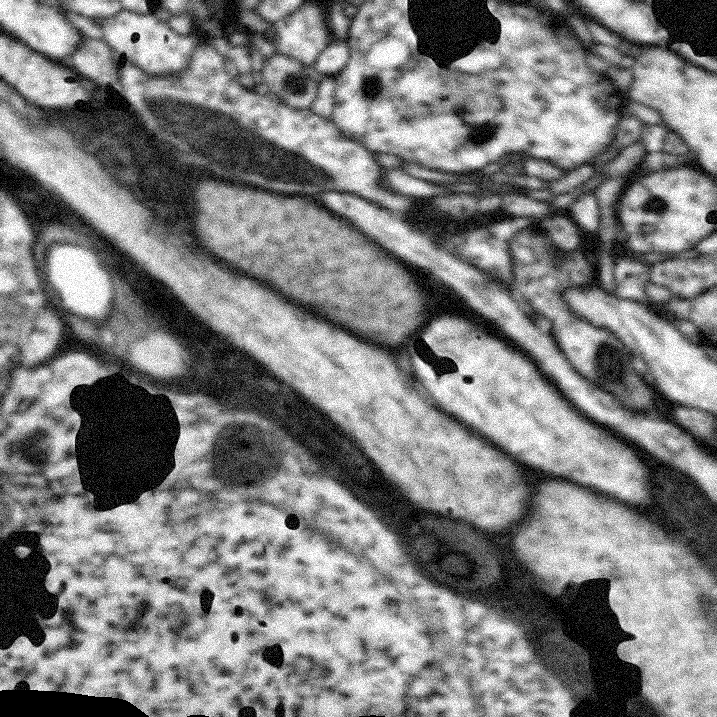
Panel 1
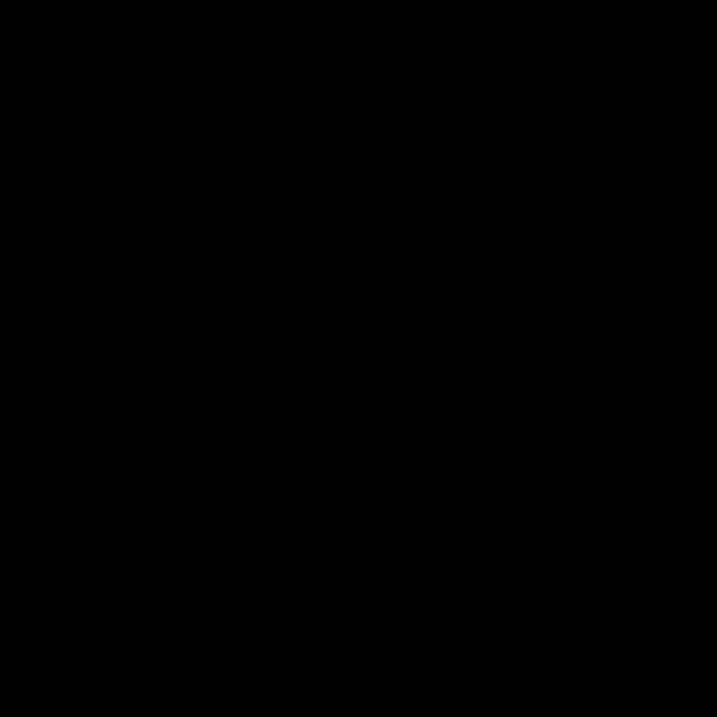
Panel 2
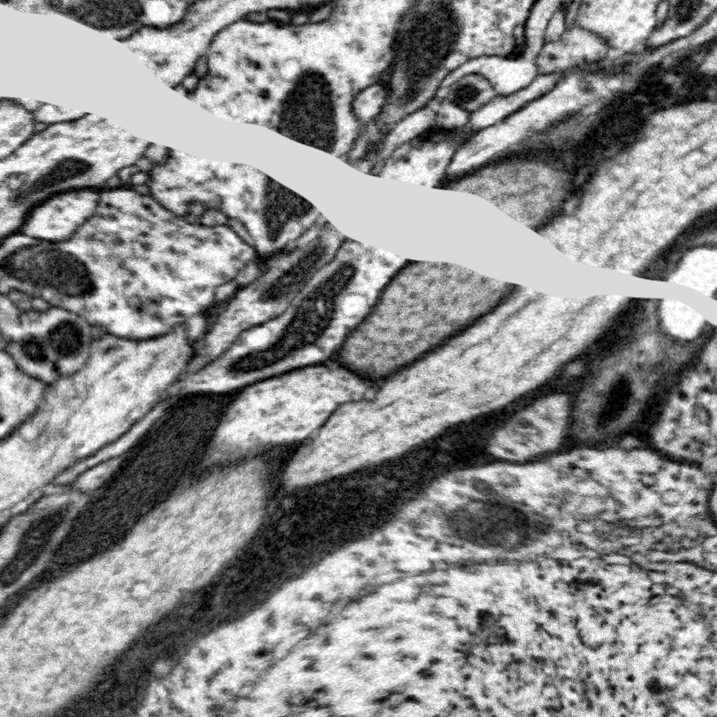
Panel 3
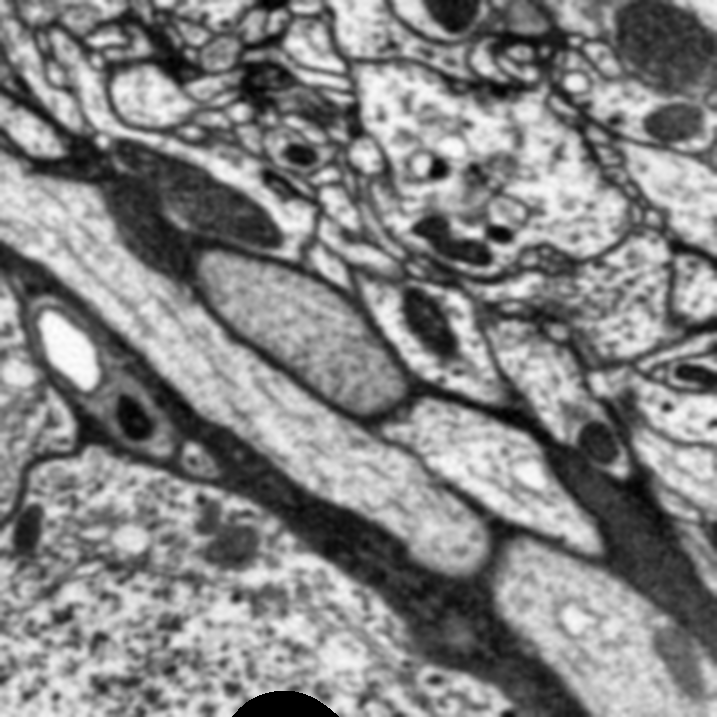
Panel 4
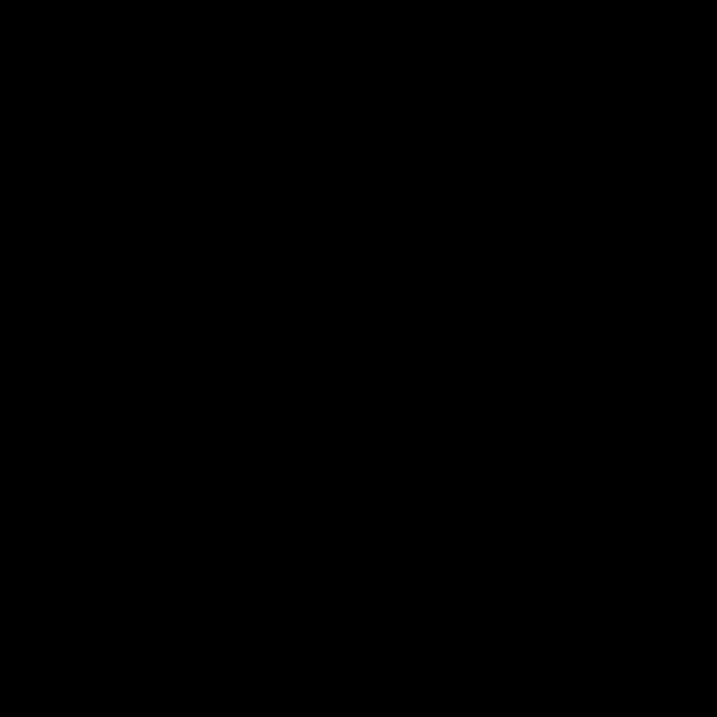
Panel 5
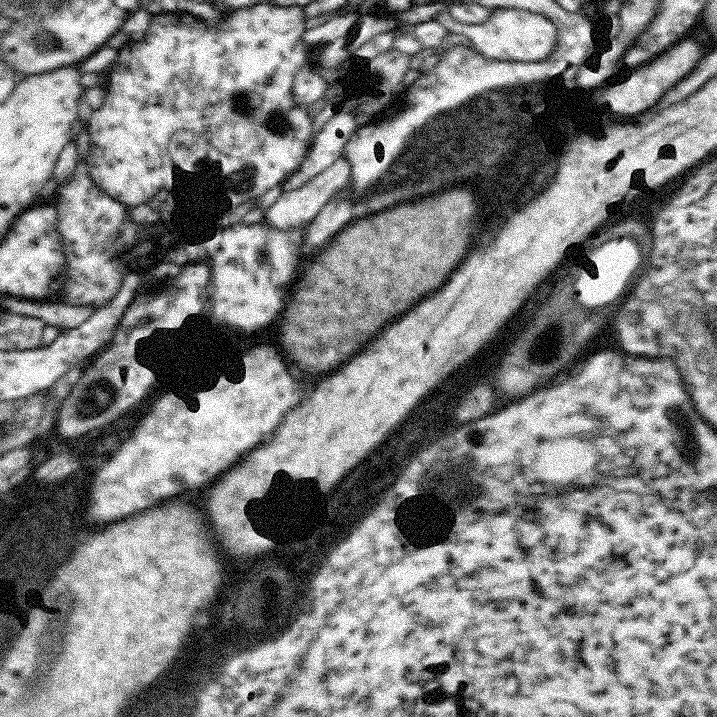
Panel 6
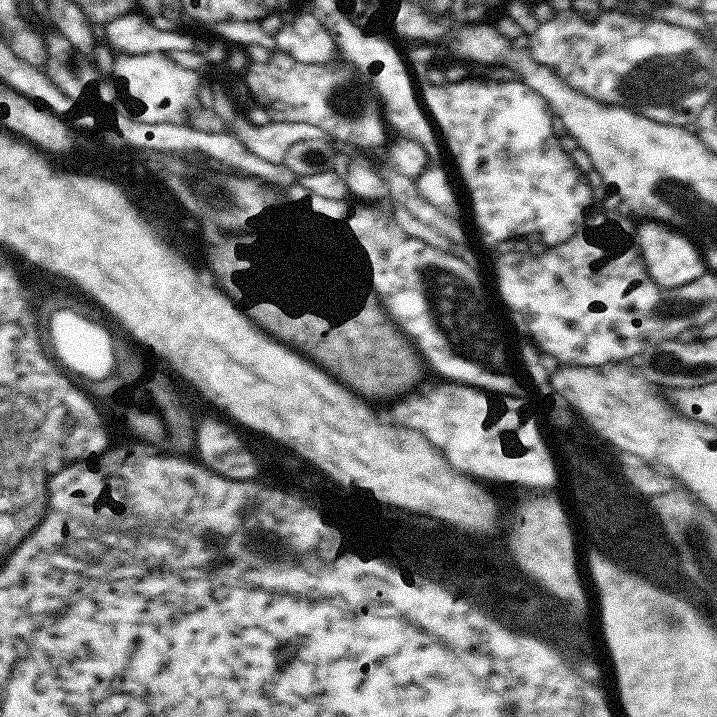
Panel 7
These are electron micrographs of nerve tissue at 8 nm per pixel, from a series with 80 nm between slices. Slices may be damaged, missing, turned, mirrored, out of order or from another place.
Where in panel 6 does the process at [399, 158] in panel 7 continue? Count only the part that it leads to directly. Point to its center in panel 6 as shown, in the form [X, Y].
[307, 88]

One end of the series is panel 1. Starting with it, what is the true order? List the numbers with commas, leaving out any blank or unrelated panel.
1, 6, 4, 7, 3

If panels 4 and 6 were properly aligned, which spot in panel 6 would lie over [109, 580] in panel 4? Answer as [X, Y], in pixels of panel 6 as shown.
[595, 500]

